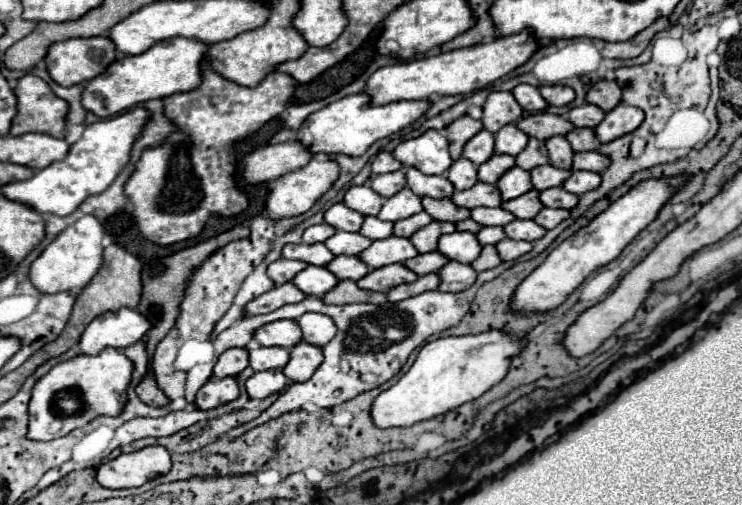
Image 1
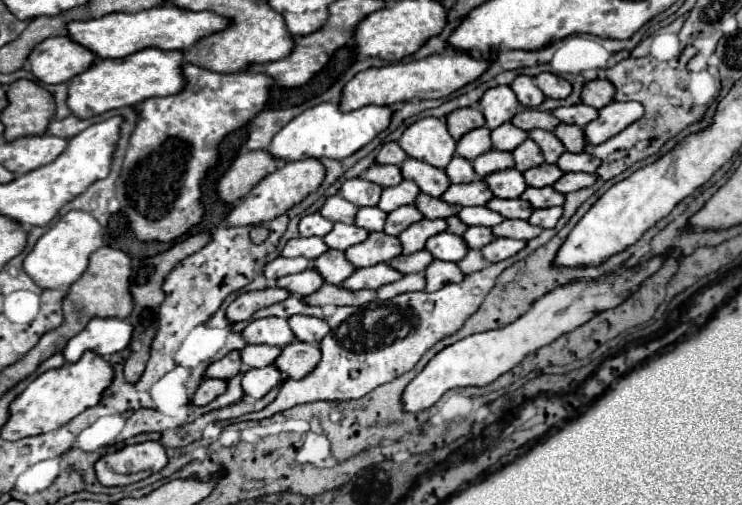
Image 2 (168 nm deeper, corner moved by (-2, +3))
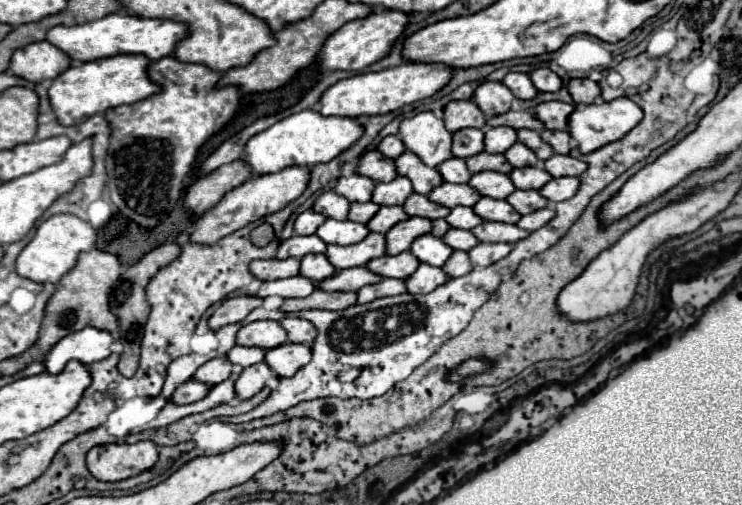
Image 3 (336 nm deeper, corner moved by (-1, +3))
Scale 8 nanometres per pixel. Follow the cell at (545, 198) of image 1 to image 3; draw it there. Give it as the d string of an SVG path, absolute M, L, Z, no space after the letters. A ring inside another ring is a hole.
M516 189L514 193L510 193L510 195L506 197L506 201L508 201L520 215L528 215L528 213L532 213L532 211L536 211L536 209L544 209L544 207L548 205L548 201L546 201L538 191L534 191L534 189L530 189L530 191L520 191L520 189Z

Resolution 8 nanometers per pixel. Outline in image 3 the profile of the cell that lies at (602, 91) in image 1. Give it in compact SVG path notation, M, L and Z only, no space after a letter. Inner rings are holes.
M570 79L568 93L572 95L572 99L574 99L576 105L580 105L580 103L588 105L588 103L598 101L600 87L598 87L598 83L594 83L590 79Z

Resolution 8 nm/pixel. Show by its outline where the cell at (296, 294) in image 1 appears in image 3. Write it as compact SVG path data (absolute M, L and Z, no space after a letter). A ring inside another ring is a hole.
M248 295L226 299L226 301L212 313L212 317L208 319L208 327L210 327L212 331L218 331L218 329L224 327L224 325L240 323L252 309L260 307L260 303L262 303L262 299L258 299L258 297L248 297Z

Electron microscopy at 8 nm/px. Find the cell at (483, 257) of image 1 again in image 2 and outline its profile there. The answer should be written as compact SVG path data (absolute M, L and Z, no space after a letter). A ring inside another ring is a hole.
M471 249L471 251L467 253L467 257L465 257L463 261L459 261L457 265L461 267L461 271L463 271L465 275L469 275L469 273L475 273L475 271L485 269L489 263L485 261L485 257L481 255L479 249Z

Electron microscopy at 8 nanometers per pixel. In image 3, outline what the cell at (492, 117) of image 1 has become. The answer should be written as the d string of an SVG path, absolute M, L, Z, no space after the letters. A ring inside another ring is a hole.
M484 81L472 95L472 101L482 109L482 113L490 119L494 115L510 111L510 101L514 99L512 91L500 81Z

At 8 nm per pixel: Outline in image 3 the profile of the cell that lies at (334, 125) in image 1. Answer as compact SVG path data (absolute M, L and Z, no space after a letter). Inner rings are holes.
M318 111L294 113L272 127L252 135L244 147L244 163L252 169L252 175L276 173L292 165L312 167L318 163L328 163L346 151L362 135L362 125L358 119L350 117L322 117Z

